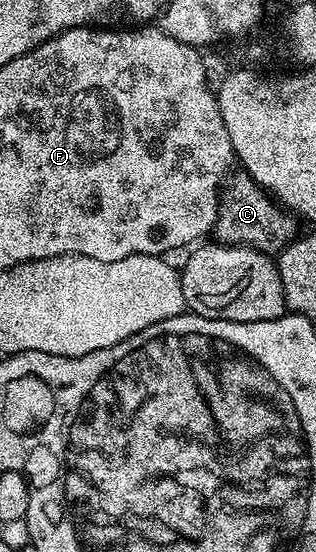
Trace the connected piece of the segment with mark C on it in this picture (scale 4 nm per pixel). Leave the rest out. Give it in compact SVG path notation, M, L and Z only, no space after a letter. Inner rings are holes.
M244 174L235 176L221 190L221 207L217 210L215 229L216 239L222 244L239 244L266 254L282 252L293 241L293 237L298 235L298 221L284 207L278 206L273 197L263 191L250 176Z

